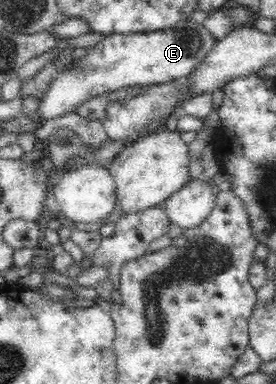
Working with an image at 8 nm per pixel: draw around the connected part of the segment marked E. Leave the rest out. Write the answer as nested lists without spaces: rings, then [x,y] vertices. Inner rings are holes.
[[[192,18],[158,31],[110,34],[88,50],[75,68],[62,72],[39,101],[39,117],[52,119],[74,111],[82,101],[106,91],[130,85],[155,86],[160,82],[187,77],[202,63],[218,41],[203,24]]]

